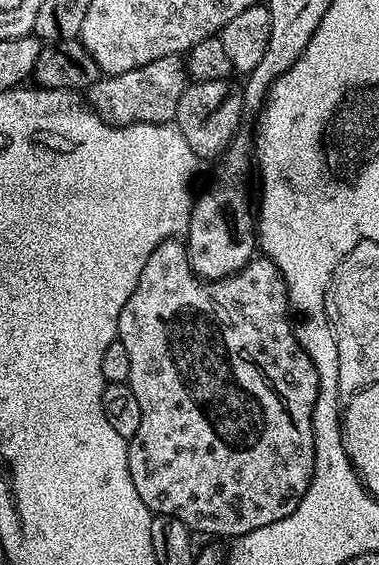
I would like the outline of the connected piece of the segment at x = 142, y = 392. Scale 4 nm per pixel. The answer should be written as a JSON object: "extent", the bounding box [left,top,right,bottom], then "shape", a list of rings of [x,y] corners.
{"extent":[116,239,318,539],"shape":[[[171,239],[169,241],[162,241],[160,247],[156,247],[156,251],[152,251],[152,255],[148,255],[148,259],[142,268],[140,279],[136,283],[136,291],[132,291],[128,303],[124,303],[124,311],[120,311],[116,339],[120,343],[124,343],[124,347],[128,351],[128,375],[130,376],[128,384],[132,387],[132,395],[136,395],[136,399],[140,403],[140,427],[136,430],[136,435],[128,438],[128,471],[132,475],[132,483],[136,483],[136,492],[140,494],[140,499],[144,499],[144,503],[150,508],[151,513],[163,517],[171,517],[172,519],[180,519],[180,523],[184,523],[191,531],[198,535],[201,535],[201,533],[211,533],[214,537],[237,539],[243,537],[245,533],[256,531],[260,527],[268,527],[268,523],[276,523],[280,519],[292,515],[292,511],[296,511],[300,499],[304,499],[304,495],[308,491],[310,480],[314,474],[314,404],[318,398],[318,376],[316,375],[316,367],[312,363],[312,359],[298,342],[298,334],[295,326],[292,324],[290,293],[286,289],[282,272],[278,270],[276,263],[272,263],[269,257],[265,255],[258,255],[255,256],[254,260],[248,262],[239,273],[234,273],[223,281],[203,281],[197,273],[194,273],[190,266],[190,257],[186,254],[186,246],[181,240]]]}

